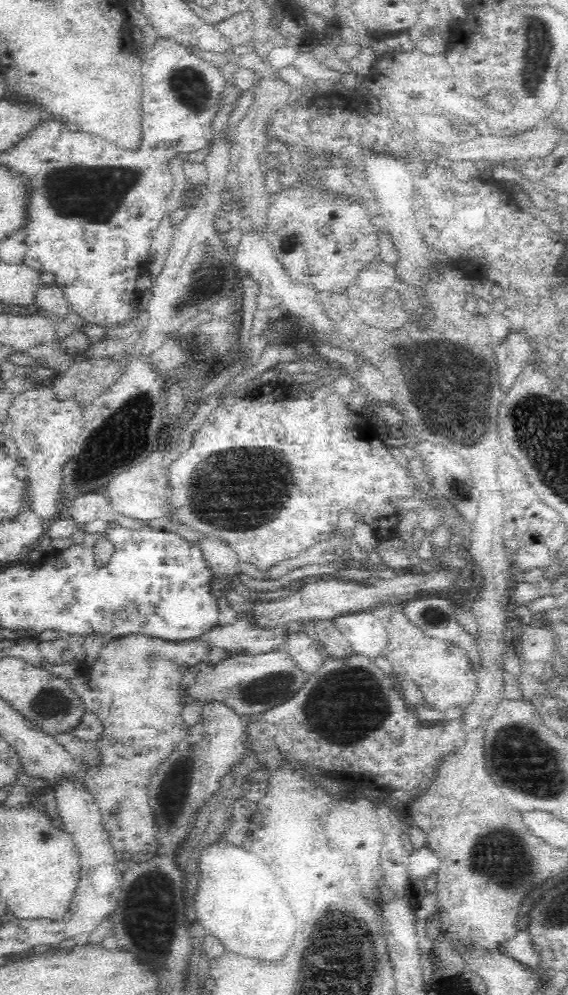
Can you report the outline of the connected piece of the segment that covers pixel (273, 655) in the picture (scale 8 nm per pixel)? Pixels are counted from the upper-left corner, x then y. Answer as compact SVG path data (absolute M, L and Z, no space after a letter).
M284 649L257 655L236 653L231 657L216 654L196 664L179 662L179 659L175 662L174 658L166 659L182 674L178 690L184 694L184 697L201 705L222 703L241 718L266 712L282 704L294 696L307 679Z

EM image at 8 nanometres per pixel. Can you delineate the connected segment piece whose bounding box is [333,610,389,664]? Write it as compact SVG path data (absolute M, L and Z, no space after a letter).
M369 610L338 617L333 621L356 654L366 657L372 663L382 663L381 655L389 641L388 631L382 621Z

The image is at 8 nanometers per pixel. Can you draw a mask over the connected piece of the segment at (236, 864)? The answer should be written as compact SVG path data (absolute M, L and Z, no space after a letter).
M219 841L202 851L195 867L200 870L196 893L196 918L207 935L218 938L232 954L278 964L290 950L296 918L286 908L286 898L272 870L254 854Z

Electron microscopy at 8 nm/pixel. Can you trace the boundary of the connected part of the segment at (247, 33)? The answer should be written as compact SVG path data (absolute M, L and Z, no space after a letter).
M249 8L225 17L215 23L215 27L231 42L232 51L244 51L251 46L255 24L252 22L252 11Z

